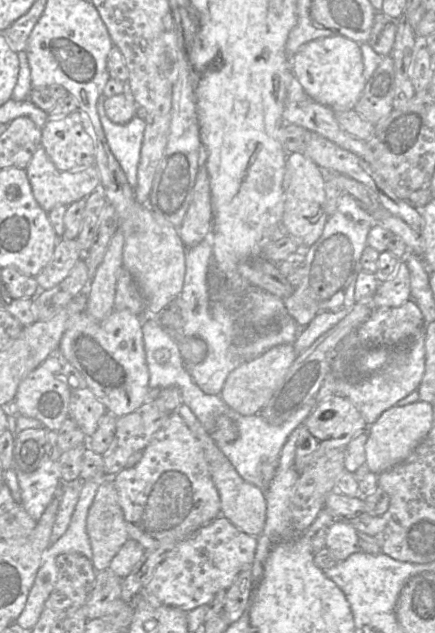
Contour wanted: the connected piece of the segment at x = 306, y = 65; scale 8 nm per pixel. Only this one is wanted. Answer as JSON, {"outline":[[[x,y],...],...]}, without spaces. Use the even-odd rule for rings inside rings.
{"outline":[[[340,35],[325,36],[302,45],[290,58],[290,66],[293,76],[299,81],[305,93],[316,102],[332,110],[353,109],[367,82],[363,76],[363,62],[359,44]]]}

